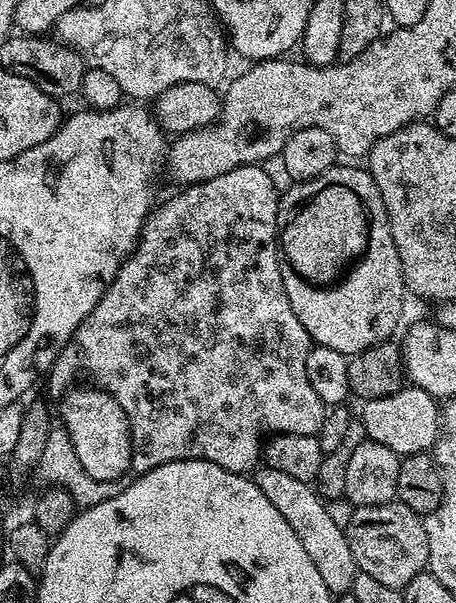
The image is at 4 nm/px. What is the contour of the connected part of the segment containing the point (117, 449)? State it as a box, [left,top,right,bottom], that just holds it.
[60,385,133,482]

